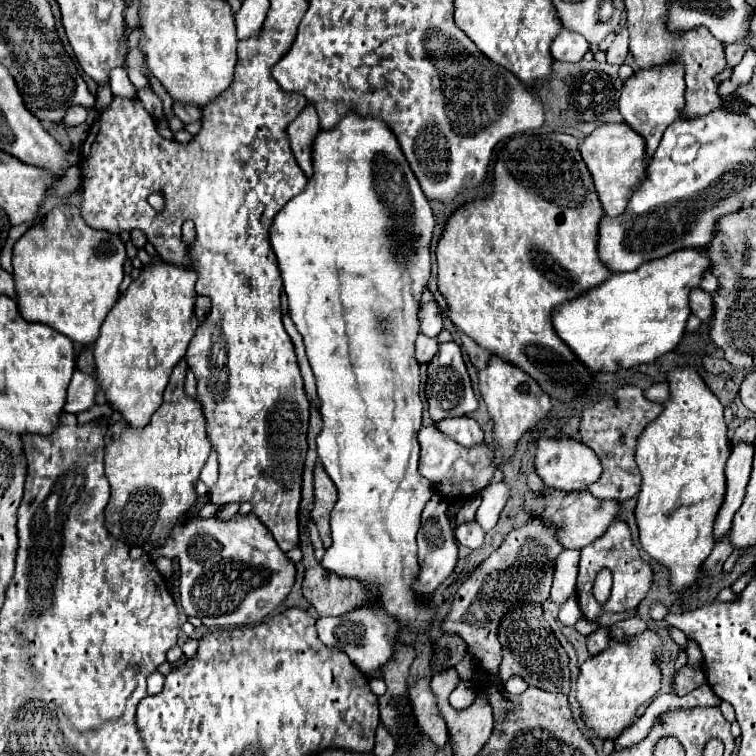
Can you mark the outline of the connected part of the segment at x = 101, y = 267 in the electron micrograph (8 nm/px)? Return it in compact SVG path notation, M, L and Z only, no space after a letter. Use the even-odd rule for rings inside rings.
M61 204L55 206L43 222L29 228L13 244L13 280L17 292L19 314L27 322L47 324L73 342L93 344L99 336L99 328L105 320L105 314L119 300L119 284L123 280L123 262L125 262L125 244L119 236L111 232L99 232L85 224L77 206Z

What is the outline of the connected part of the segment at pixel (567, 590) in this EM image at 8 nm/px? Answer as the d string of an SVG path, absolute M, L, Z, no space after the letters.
M563 550L555 560L555 576L551 586L551 602L561 607L571 594L575 594L577 572L579 572L579 550Z

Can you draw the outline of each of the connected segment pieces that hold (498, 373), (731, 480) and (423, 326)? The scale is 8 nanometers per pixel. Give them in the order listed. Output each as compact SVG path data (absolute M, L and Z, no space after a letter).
M491 354L487 368L479 372L479 390L493 420L495 446L503 454L503 458L509 458L515 452L517 440L535 424L543 422L547 418L547 412L551 410L551 400L541 390L541 386L527 372L495 354Z
M735 444L731 450L731 456L725 466L725 498L717 512L717 520L713 526L713 538L715 542L723 540L731 528L733 514L739 510L739 504L743 502L743 492L747 488L747 480L751 474L751 460L753 460L753 446L751 444Z
M435 302L423 304L419 308L419 332L425 336L435 338L441 330L443 330L443 322L441 322L441 310Z

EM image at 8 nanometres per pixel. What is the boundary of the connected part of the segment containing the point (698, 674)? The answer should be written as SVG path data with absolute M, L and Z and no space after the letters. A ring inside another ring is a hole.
M683 666L677 674L675 674L675 694L677 696L685 696L691 690L695 690L697 686L705 684L705 674L701 668L691 668L691 666Z

